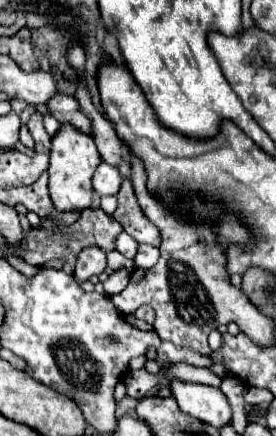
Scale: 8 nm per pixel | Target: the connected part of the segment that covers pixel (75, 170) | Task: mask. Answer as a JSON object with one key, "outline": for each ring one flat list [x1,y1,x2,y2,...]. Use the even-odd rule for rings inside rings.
{"outline":[[60,125,56,135,52,137,50,149,50,197,56,209,72,211,72,209,86,209,92,203,92,173,100,163,100,155,92,137,78,133,72,125]]}

